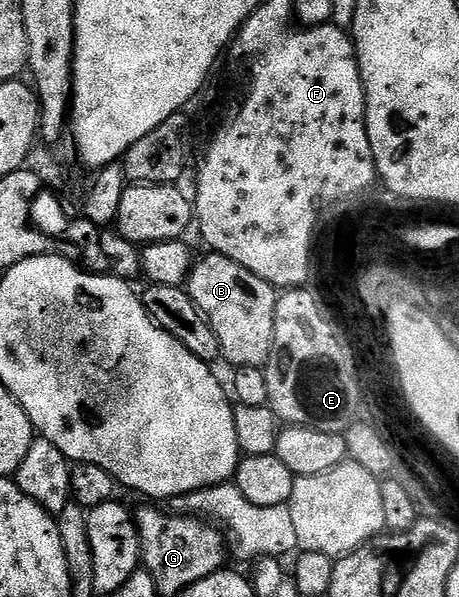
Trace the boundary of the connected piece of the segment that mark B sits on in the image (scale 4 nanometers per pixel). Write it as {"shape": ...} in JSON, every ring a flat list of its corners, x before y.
{"shape":[[205,252,205,257,195,262,186,280,192,301,200,308,218,335,220,356,232,367,262,367,268,361,274,339,274,311,278,290,276,286,258,279,246,267,226,259,226,255]]}

